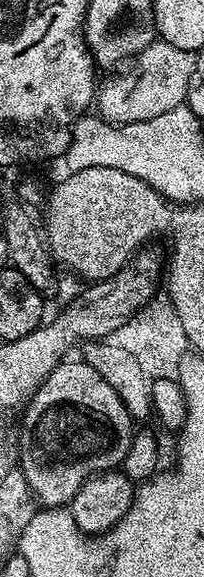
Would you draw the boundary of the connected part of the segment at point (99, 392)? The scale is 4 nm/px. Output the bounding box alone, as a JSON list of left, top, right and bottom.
[16,359,136,509]

